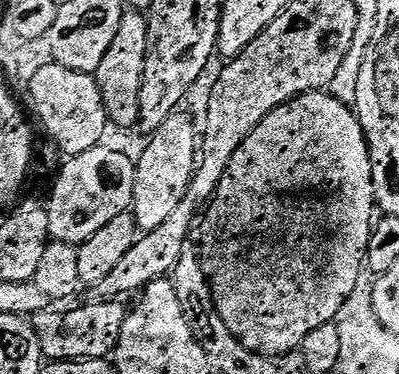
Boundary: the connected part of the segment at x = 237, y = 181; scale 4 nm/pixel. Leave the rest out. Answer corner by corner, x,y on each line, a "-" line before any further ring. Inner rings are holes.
326,90
316,92
305,92
303,96
297,96
294,100
289,100
288,103
280,105
276,110
272,110
264,117
264,119
256,125
248,134
248,138
243,140
241,146
236,150
236,154
232,154
232,162
228,166
228,170
224,174
224,178
218,183
218,189
214,191
214,199
210,201
204,212
204,219
201,221
202,228
206,231
206,241
201,241
200,255
204,261
205,267
208,269
208,279
210,289
214,295
214,307
218,316
228,326
228,330
232,330
232,334
239,340
243,346
250,348
253,352
261,352
264,356
277,358
284,352
292,352
301,349
301,346
308,334
316,330
317,327
337,321
338,311
343,302
348,298
348,294
352,294
352,286
356,286
356,282
360,279
361,268
364,268
364,257
366,248
370,244
370,234
372,231
372,221
375,219
376,205
374,202
374,187
372,186
372,170
370,169
370,151
366,148
366,135
362,133
362,127
357,116
349,107
346,108
334,96
329,96
331,93

